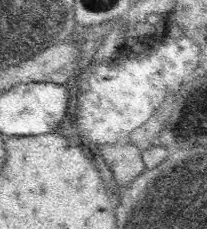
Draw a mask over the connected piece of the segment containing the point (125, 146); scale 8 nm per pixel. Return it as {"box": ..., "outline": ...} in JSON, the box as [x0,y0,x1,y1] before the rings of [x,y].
{"box":[95,142,145,189],"outline":[[[127,142],[105,144],[95,149],[95,153],[103,156],[114,176],[114,186],[125,189],[145,171],[142,150],[138,146]]]}

